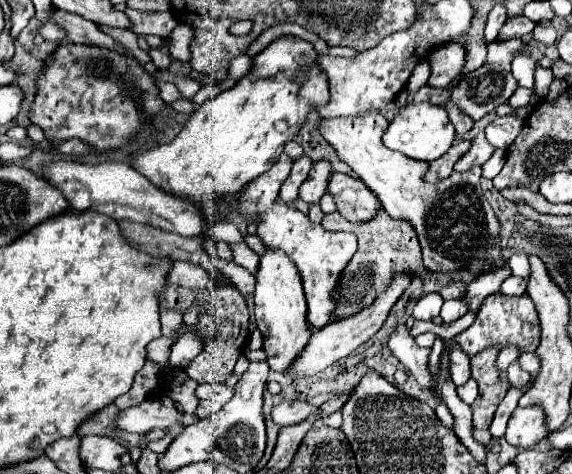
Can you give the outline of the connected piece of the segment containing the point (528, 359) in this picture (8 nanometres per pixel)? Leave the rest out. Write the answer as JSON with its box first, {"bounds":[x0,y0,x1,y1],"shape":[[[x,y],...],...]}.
{"bounds":[518,354,540,376],"shape":[[[520,354],[520,356],[518,356],[518,364],[520,364],[522,370],[530,372],[532,376],[534,376],[534,374],[538,372],[538,368],[540,368],[540,360],[536,358],[536,354]]]}

